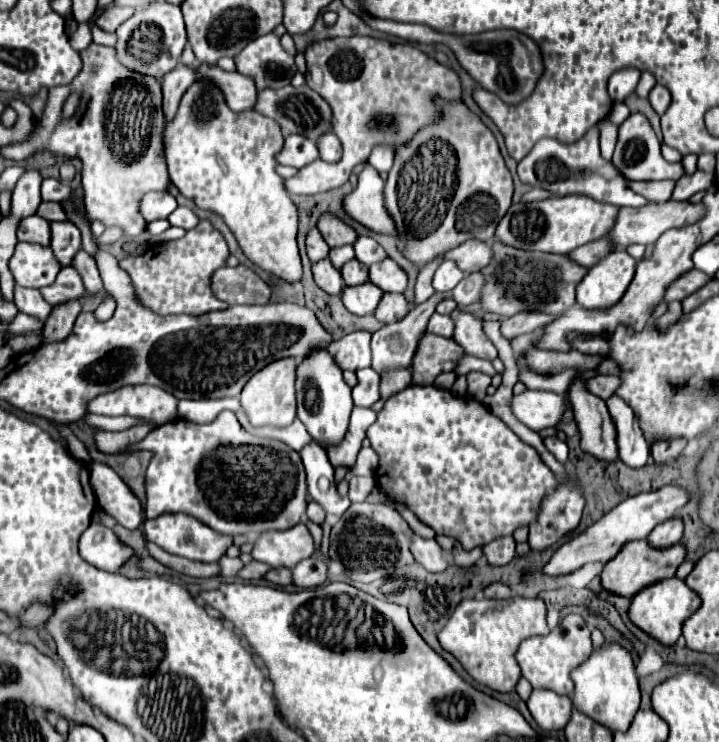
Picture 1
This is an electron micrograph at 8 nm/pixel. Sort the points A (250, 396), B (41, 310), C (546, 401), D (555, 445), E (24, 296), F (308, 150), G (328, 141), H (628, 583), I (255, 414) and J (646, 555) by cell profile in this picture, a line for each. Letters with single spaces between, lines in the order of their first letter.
A I
B E
C
D
F
G
H J

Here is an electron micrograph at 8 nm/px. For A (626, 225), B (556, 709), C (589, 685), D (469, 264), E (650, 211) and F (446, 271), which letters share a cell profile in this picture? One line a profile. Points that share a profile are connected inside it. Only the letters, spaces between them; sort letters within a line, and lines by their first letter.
A E
B
C
D
F

